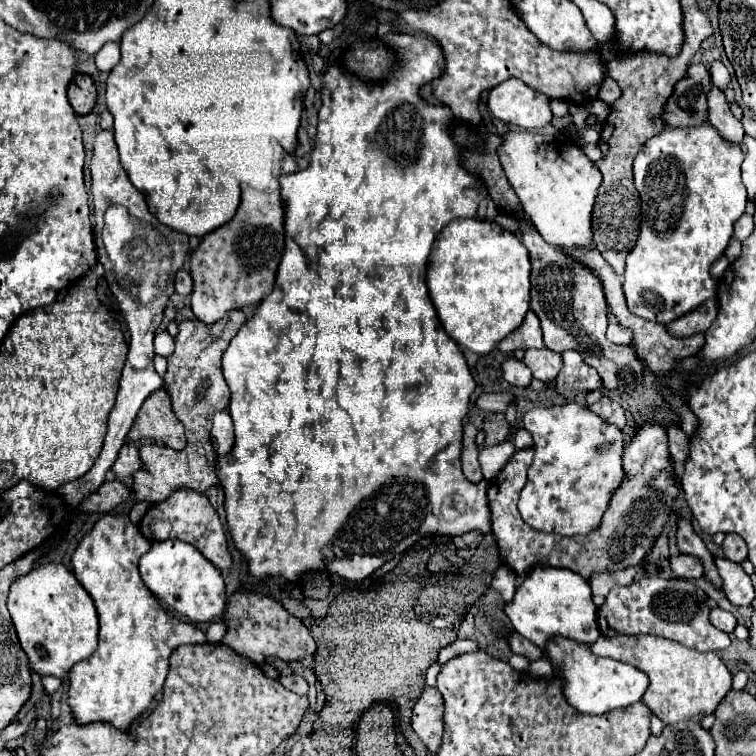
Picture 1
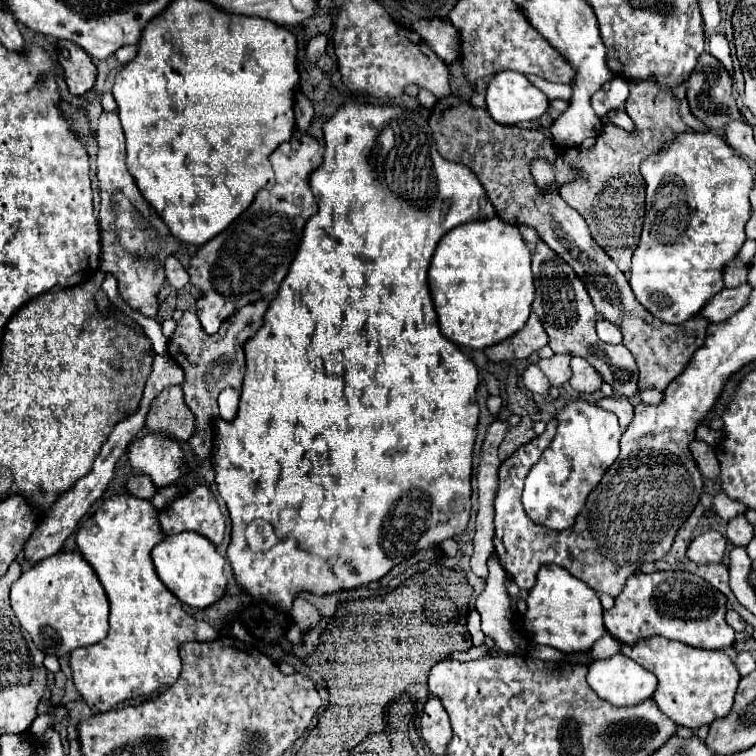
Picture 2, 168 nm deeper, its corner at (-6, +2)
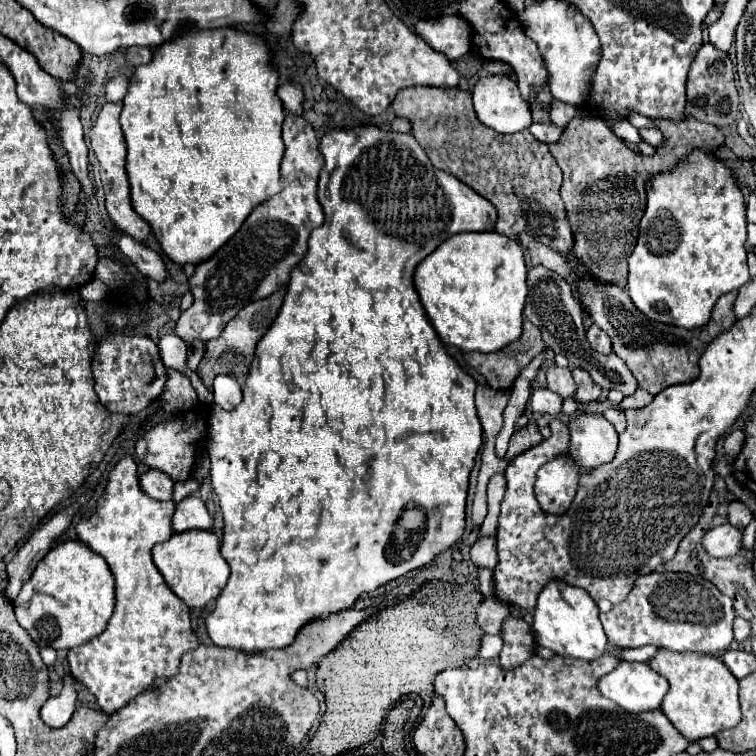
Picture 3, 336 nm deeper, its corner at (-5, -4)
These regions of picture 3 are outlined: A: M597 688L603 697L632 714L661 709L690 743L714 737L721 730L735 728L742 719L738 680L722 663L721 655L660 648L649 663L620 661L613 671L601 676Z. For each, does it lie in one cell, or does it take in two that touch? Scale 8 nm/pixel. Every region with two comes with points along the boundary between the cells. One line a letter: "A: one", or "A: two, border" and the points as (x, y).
A: two, border (649, 663), (668, 684), (660, 708)

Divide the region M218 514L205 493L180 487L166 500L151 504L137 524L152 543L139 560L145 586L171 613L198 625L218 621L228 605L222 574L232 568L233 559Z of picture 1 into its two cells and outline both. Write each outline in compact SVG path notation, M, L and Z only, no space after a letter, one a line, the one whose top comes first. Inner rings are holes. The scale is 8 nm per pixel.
M180 487L174 490L166 500L151 504L144 518L137 525L140 532L151 543L166 540L188 543L223 573L232 568L233 559L226 539L225 526L218 514L205 493L196 492L192 488Z
M178 540L153 542L139 560L141 578L148 590L171 613L195 624L210 624L225 615L228 598L222 574L196 548Z

